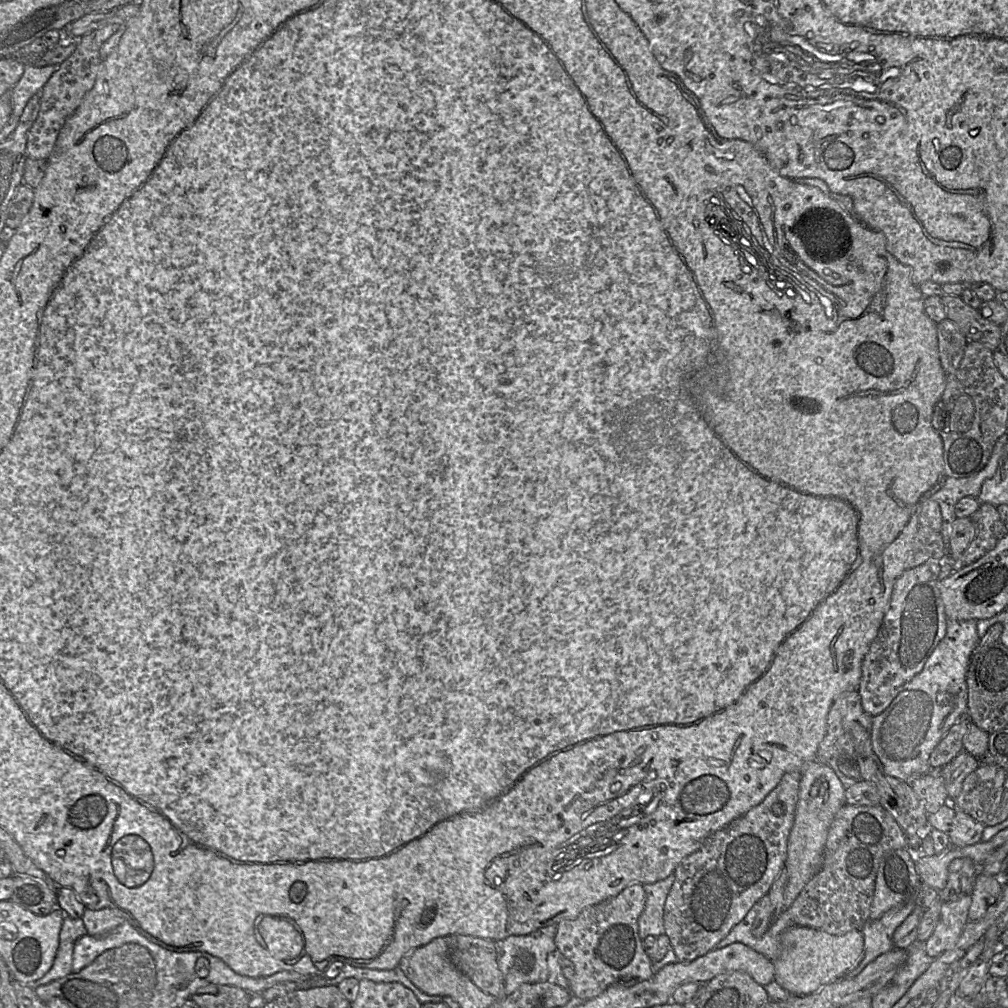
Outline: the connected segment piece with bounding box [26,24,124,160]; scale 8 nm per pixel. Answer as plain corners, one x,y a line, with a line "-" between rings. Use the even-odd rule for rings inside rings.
108,24
96,29
76,41
74,53
59,65
40,91
40,109
36,120
28,131
26,157
47,160
55,146
60,130
75,112
84,96
93,88
102,59
100,48
116,31
124,26

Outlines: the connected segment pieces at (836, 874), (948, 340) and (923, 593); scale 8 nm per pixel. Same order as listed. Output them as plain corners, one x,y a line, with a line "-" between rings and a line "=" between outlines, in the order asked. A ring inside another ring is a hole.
845,804
830,825
820,871
787,909
793,923
832,935
860,931
870,920
875,879
882,858
889,851
906,848
908,840
904,831
885,808
=
947,318
937,324
937,337
941,366
949,375
959,367
968,340
959,327
=
927,561
905,570
896,580
889,608
876,638
862,661
858,686
862,708
871,716
883,712
905,686
920,673
947,631
947,617
938,589
940,561

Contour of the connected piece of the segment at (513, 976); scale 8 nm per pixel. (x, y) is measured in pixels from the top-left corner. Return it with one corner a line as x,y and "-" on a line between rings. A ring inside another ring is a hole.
550,925
528,935
510,936
495,942
498,967
504,976
505,996
526,983
549,982
569,991
570,981
563,976
560,964
562,958
566,957
555,945
556,932
557,925

